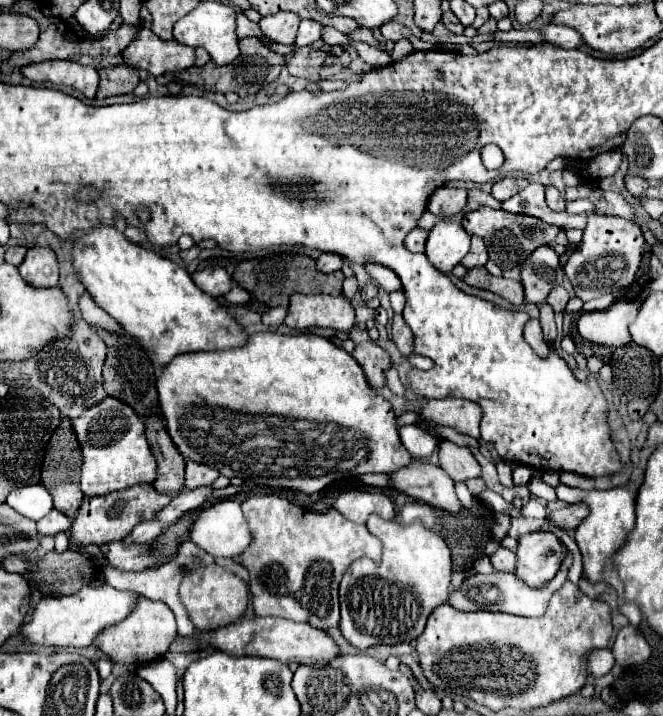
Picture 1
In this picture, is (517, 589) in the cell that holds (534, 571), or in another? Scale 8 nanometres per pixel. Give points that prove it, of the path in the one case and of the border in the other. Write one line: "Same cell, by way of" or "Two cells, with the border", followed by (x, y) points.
Two cells, with the border (514, 573), (521, 577), (521, 580), (524, 580), (529, 586), (537, 587), (552, 580), (555, 574), (560, 571)

